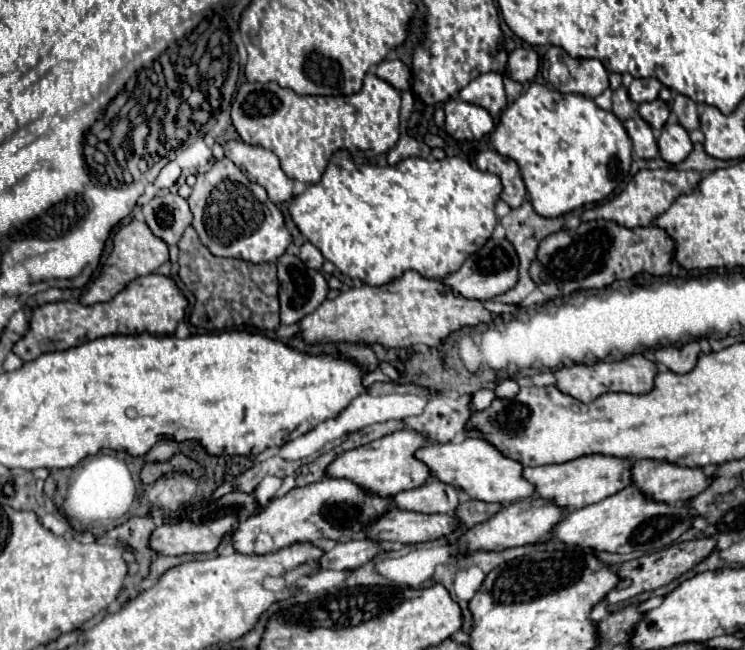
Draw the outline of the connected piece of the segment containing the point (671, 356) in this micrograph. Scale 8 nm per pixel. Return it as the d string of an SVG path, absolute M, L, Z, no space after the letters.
M698 341L686 343L682 347L662 347L656 351L656 361L666 365L674 373L688 373L694 369L700 355Z

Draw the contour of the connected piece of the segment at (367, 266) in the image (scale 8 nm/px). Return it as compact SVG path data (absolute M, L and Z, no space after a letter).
M338 151L332 161L328 163L328 169L324 171L322 179L314 185L310 185L302 195L294 197L292 205L290 205L290 215L294 219L294 223L298 225L298 229L302 231L302 235L312 241L324 255L324 259L332 261L344 275L352 277L352 279L360 279L362 283L366 285L386 285L398 277L404 275L404 271L408 269L414 269L418 271L422 277L434 277L434 279L442 279L442 277L448 277L452 275L456 269L460 269L460 265L472 255L476 253L490 237L492 237L492 231L498 223L498 217L496 217L496 203L500 199L500 193L502 193L502 185L500 185L500 179L492 173L484 173L480 169L474 169L470 167L470 163L466 159L460 159L460 157L446 157L442 161L426 161L426 159L420 159L420 157L412 157L412 159L404 159L396 165L388 165L388 167L376 167L376 165L352 165L352 159L348 157L346 151Z

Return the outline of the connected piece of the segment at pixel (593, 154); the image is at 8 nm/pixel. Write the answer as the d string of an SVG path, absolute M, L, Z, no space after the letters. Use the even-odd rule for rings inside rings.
M532 83L526 93L502 111L500 123L490 139L502 157L510 157L518 163L530 201L542 217L560 217L588 203L602 201L628 177L632 165L630 137L612 111L600 109L584 95L564 95L540 83Z

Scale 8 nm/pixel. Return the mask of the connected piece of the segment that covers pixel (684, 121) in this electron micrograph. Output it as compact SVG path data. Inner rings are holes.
M676 95L672 101L672 113L678 117L678 123L684 125L684 129L694 131L700 127L698 121L698 107L692 99L688 99L686 95Z

